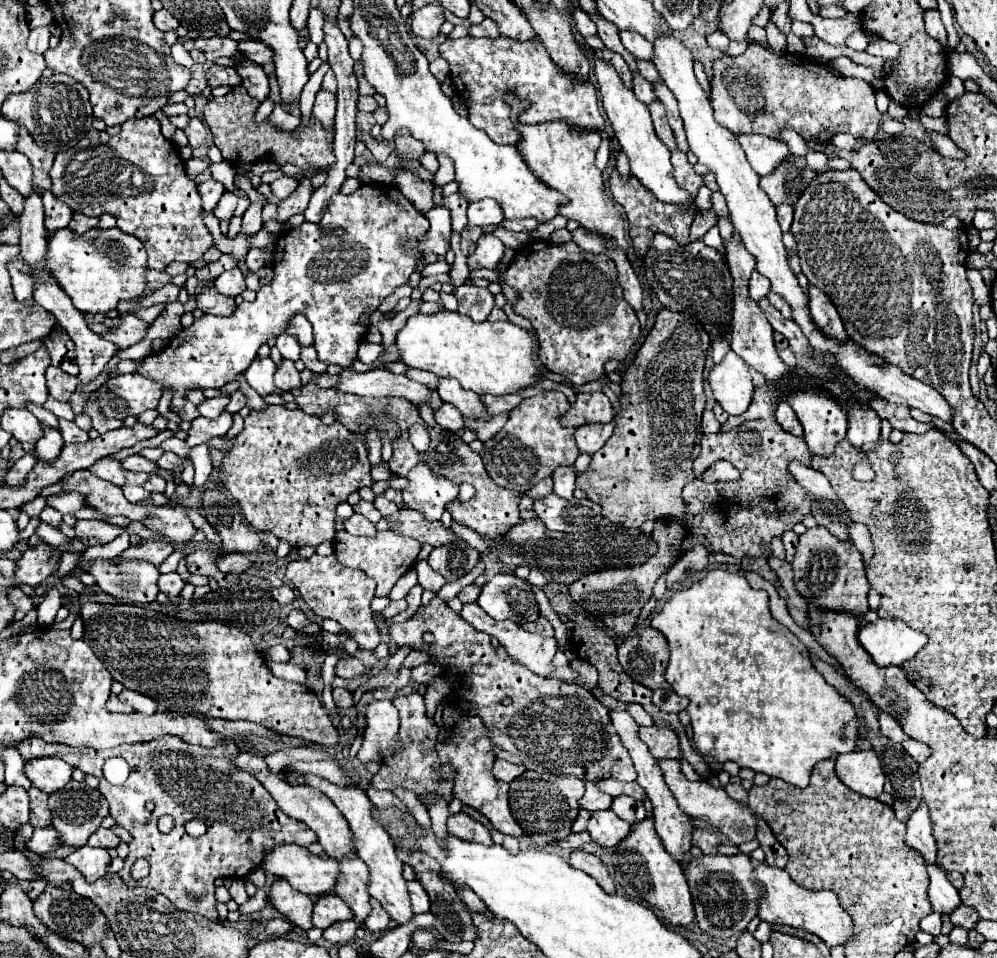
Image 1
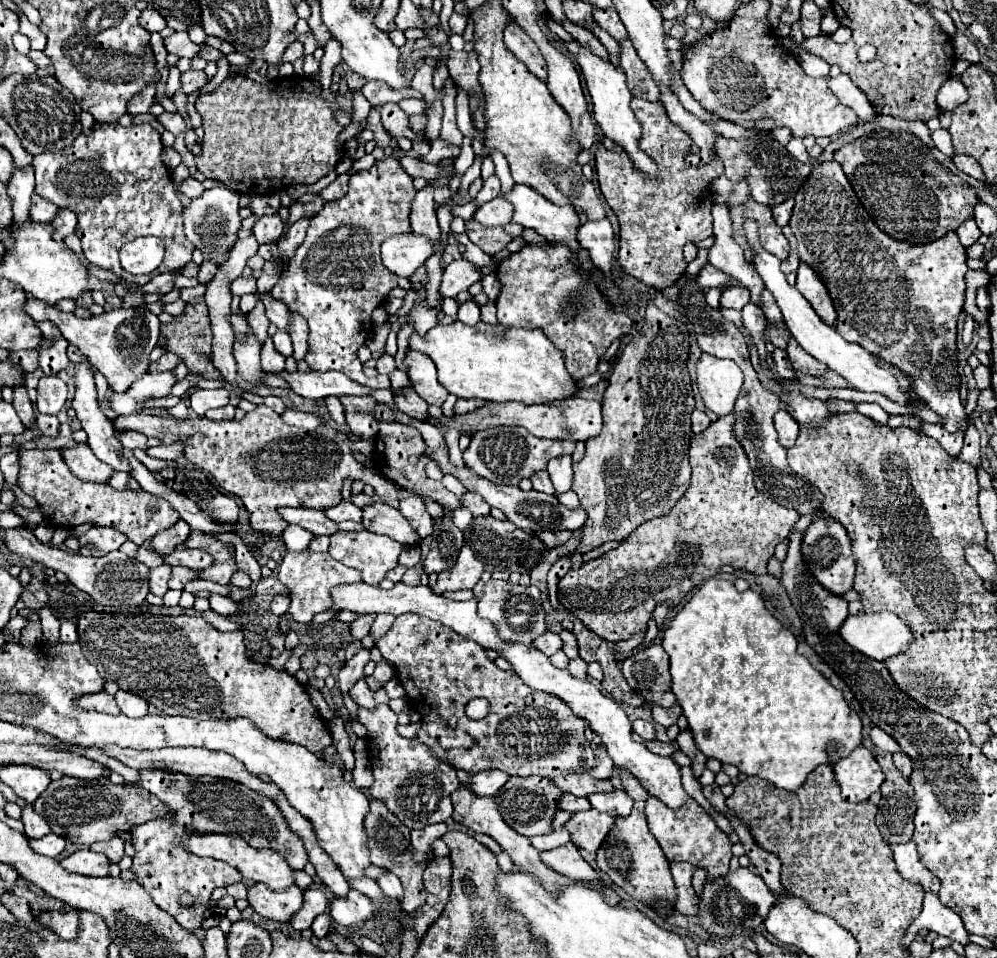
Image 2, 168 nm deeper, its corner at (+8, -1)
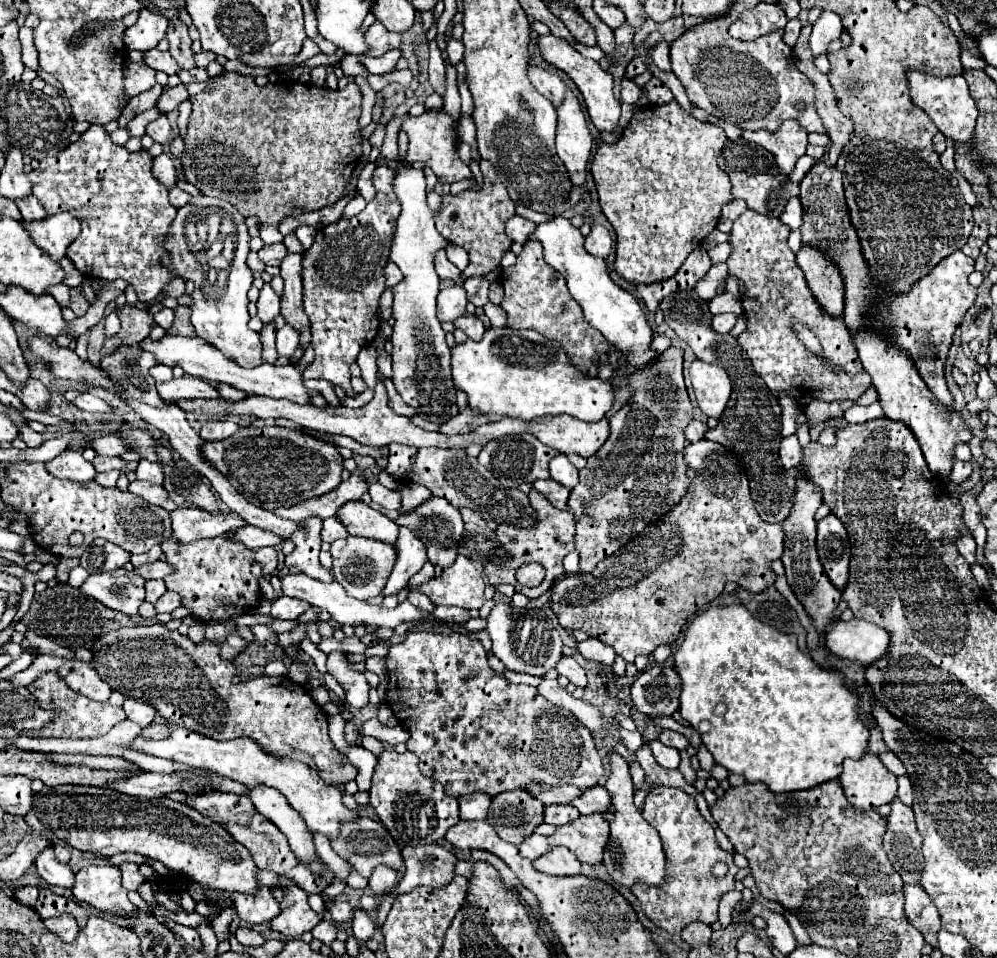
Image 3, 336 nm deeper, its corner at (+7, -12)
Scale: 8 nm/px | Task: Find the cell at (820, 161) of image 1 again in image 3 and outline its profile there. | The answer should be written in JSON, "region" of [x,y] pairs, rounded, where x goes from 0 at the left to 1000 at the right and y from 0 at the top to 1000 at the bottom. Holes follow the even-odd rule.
{"region":[[[798,125],[784,127],[778,138],[744,136],[744,144],[758,148],[766,157],[770,157],[776,163],[782,182],[792,182],[796,177],[798,167],[808,161],[808,150],[810,150],[808,136]]]}

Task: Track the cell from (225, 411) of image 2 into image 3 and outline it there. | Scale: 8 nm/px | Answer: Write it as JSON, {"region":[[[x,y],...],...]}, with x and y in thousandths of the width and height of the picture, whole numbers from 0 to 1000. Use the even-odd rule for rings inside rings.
{"region":[[[211,438],[211,441],[207,441],[207,443],[203,445],[201,457],[203,457],[205,461],[219,461],[219,459],[231,457],[237,449],[239,449],[239,443],[235,443],[235,441],[221,441],[221,438],[213,441],[213,438]]]}

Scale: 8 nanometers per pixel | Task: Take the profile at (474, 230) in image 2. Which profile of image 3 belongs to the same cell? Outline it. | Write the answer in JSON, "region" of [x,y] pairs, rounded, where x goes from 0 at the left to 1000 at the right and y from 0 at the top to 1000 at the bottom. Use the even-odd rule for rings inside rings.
{"region":[[[481,167],[481,177],[483,177],[483,184],[485,184],[485,194],[481,198],[465,198],[459,205],[453,205],[453,203],[443,205],[443,215],[435,223],[439,242],[451,255],[463,257],[471,267],[471,276],[463,284],[465,290],[483,288],[483,286],[497,282],[502,278],[504,267],[514,257],[514,251],[506,244],[504,234],[517,224],[518,217],[516,215],[518,213],[512,209],[510,198],[499,188],[493,171],[489,167]]]}

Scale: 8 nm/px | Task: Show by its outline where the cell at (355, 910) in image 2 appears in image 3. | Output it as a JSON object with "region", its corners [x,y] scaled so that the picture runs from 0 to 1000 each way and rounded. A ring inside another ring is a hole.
{"region":[[[329,939],[325,946],[327,946],[327,950],[331,952],[331,956],[333,956],[333,960],[337,965],[349,962],[355,956],[355,948],[349,942],[333,942],[333,939]]]}

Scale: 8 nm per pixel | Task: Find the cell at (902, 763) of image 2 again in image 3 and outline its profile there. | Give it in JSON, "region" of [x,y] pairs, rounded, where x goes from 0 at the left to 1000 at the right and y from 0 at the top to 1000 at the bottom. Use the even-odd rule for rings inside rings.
{"region":[[[903,810],[901,812],[901,835],[909,841],[915,841],[915,818],[913,818],[913,812],[911,810]]]}

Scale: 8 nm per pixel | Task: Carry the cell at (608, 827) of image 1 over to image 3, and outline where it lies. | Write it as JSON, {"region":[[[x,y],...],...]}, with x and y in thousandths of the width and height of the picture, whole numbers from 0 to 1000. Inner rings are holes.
{"region":[[[604,850],[582,852],[576,858],[560,862],[554,873],[550,873],[552,883],[568,883],[578,891],[582,900],[602,902],[604,891],[612,873],[610,858]]]}

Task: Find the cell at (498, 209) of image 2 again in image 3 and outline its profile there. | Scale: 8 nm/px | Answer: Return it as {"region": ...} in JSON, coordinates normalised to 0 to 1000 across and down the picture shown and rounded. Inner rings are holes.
{"region":[[[516,225],[516,228],[512,228],[512,232],[508,232],[510,248],[520,253],[520,255],[526,255],[536,240],[538,240],[538,234],[528,230],[528,228],[524,228],[524,225]]]}

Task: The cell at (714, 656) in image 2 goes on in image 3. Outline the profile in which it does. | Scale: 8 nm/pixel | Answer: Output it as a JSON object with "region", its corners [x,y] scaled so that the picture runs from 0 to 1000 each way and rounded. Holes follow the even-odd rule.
{"region":[[[734,630],[734,633],[712,633],[706,637],[702,643],[698,641],[694,649],[690,651],[690,658],[686,662],[684,672],[680,674],[676,683],[678,699],[684,708],[684,724],[682,724],[682,745],[686,752],[692,754],[702,764],[702,770],[706,779],[712,783],[716,789],[718,797],[724,797],[730,806],[734,808],[744,808],[750,816],[766,816],[774,827],[796,827],[796,825],[810,825],[820,818],[826,818],[830,814],[839,814],[845,808],[845,795],[849,791],[861,793],[871,785],[871,770],[873,762],[867,758],[861,745],[861,727],[849,716],[849,710],[843,701],[839,699],[828,699],[820,695],[810,681],[804,681],[798,672],[796,662],[786,662],[782,658],[776,658],[764,649],[760,649],[744,630]]]}

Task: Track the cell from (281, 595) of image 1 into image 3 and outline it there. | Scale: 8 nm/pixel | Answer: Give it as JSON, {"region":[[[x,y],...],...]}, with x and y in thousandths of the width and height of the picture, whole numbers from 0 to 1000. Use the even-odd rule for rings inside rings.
{"region":[[[281,622],[279,626],[273,628],[271,643],[273,643],[273,645],[281,645],[281,647],[297,647],[297,645],[299,645],[301,641],[305,641],[309,635],[311,635],[311,630],[305,628],[305,626]]]}

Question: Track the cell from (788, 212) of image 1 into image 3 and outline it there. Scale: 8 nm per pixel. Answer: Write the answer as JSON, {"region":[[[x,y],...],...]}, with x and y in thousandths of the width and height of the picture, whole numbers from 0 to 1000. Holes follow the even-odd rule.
{"region":[[[796,205],[790,209],[786,221],[782,223],[782,230],[792,238],[792,240],[800,240],[804,236],[804,213],[802,207]]]}

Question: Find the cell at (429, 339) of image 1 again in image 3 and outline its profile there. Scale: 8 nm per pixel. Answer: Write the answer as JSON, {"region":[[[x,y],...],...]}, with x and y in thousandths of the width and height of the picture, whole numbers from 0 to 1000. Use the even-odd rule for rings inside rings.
{"region":[[[495,342],[487,344],[481,357],[469,355],[455,361],[453,392],[455,401],[469,411],[469,424],[483,428],[493,441],[506,434],[536,438],[550,432],[572,432],[586,441],[600,441],[616,424],[612,399],[584,390],[560,357],[536,344]]]}

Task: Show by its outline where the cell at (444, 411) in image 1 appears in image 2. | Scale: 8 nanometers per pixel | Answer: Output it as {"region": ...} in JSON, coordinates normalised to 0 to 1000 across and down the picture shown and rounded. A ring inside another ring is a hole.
{"region":[[[410,404],[410,406],[404,406],[400,412],[396,412],[396,421],[398,421],[398,425],[404,429],[404,431],[408,431],[408,433],[412,433],[412,435],[416,435],[416,437],[428,437],[430,435],[430,429],[428,429],[428,419],[426,416],[422,416],[416,408],[414,408],[414,404]]]}

